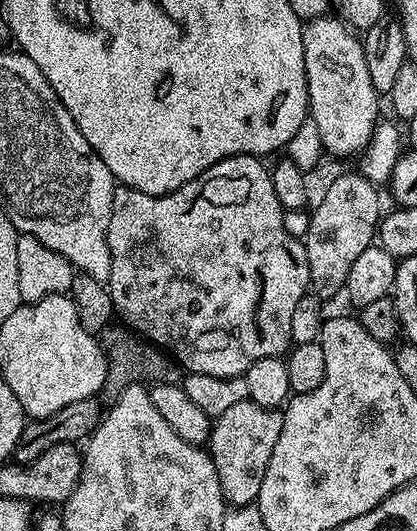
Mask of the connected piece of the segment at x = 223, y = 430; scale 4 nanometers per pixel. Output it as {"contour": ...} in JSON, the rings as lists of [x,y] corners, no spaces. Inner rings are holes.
{"contour":[[[250,400],[233,404],[219,418],[214,419],[211,427],[209,453],[217,480],[221,484],[224,503],[228,507],[244,507],[258,503],[261,480],[265,480],[265,468],[269,468],[269,456],[277,436],[281,436],[283,415],[279,410],[261,408],[261,404]]]}

